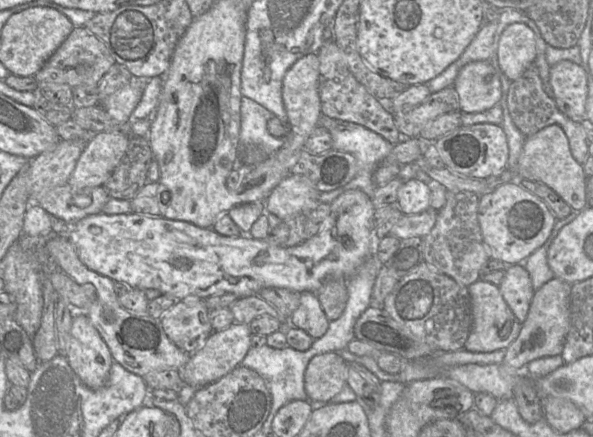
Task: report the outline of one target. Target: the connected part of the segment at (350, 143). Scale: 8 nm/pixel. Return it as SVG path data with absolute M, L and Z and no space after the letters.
M323 114L319 120L319 126L324 127L330 133L333 141L332 149L353 155L358 165L358 172L356 176L346 186L330 192L321 192L321 203L330 204L333 200L350 189L359 189L371 198L377 188L373 182L373 174L379 165L381 165L386 160L395 146L385 140L379 134L359 124L333 119Z

